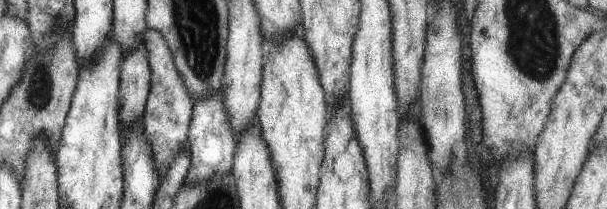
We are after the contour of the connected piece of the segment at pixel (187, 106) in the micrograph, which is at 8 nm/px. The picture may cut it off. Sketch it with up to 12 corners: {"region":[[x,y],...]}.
{"region":[[156,30],[142,33],[142,112],[158,177],[187,147],[192,99]]}

